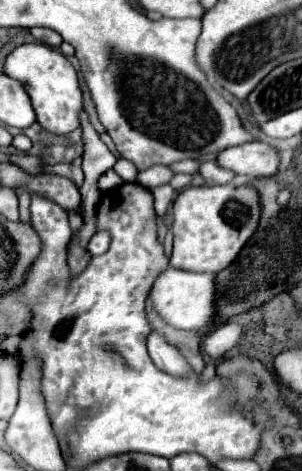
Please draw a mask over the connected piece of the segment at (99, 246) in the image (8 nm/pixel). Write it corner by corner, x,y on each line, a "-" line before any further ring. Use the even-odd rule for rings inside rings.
98,230
98,232
92,236
90,244
88,244
90,254
92,254
92,256
100,256
100,254
104,254
108,248
110,248
110,234
108,234
106,230

